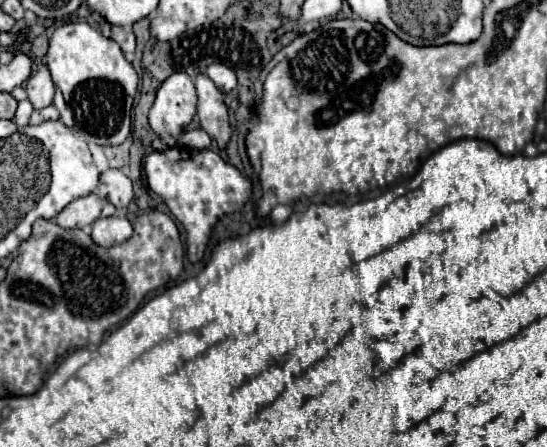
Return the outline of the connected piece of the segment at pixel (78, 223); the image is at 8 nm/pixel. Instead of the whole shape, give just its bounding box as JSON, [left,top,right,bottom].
[54,194,102,228]

